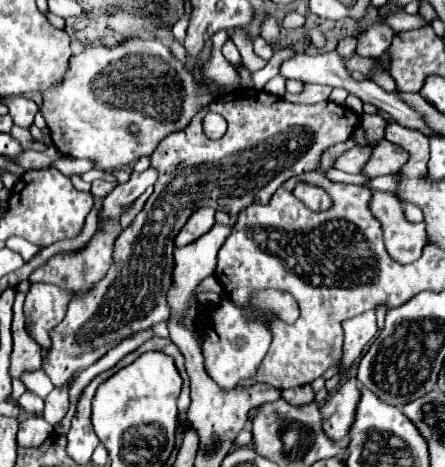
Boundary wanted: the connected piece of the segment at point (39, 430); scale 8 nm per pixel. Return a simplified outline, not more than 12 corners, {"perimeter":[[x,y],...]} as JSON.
{"perimeter":[[42,417],[20,421],[18,445],[34,447],[46,441],[46,429]]}

